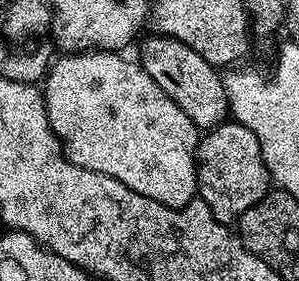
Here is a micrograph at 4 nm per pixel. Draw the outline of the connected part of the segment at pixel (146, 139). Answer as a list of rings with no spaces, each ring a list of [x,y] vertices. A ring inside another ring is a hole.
[[[78,52],[65,54],[50,67],[43,80],[43,95],[51,130],[61,142],[64,155],[75,166],[98,172],[123,182],[135,194],[151,198],[168,208],[186,208],[198,195],[197,141],[199,130],[159,90],[155,78],[141,68],[136,59],[124,60],[115,52]]]

